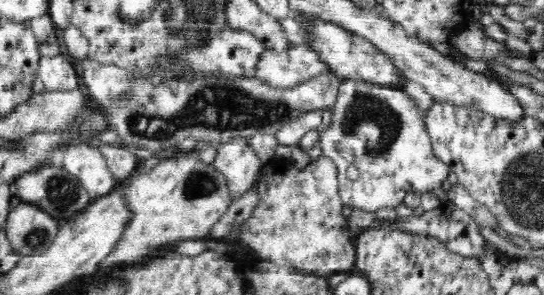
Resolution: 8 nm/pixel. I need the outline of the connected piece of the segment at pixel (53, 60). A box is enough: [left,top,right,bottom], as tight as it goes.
[37,55,79,90]

